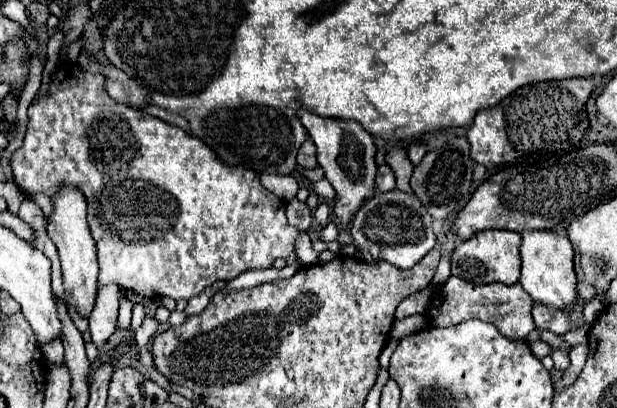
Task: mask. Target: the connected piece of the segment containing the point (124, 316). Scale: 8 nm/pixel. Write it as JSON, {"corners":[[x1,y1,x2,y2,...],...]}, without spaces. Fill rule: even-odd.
{"corners":[[127,298,121,299,120,301,118,322,124,328,130,327,133,306,134,304]]}

